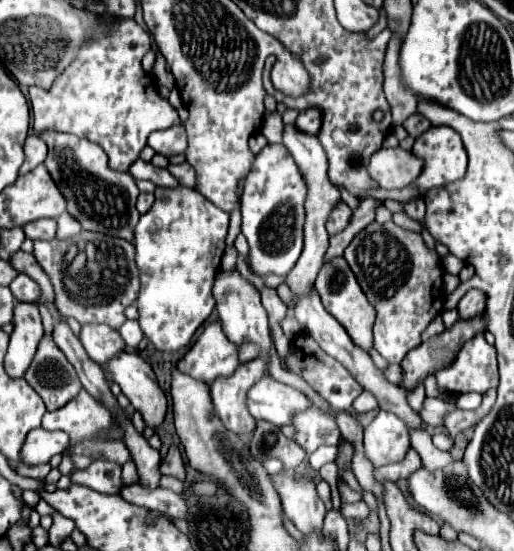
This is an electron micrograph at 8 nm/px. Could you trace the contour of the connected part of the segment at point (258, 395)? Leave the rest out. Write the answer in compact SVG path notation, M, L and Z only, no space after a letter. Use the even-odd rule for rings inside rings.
M269 374L263 376L247 394L247 408L255 420L267 420L275 426L291 424L295 412L305 410L309 398L277 380Z

